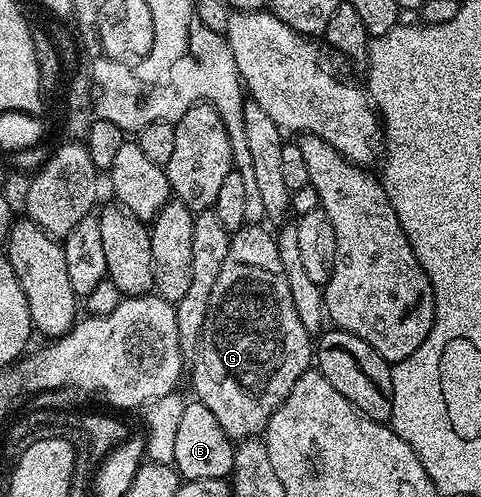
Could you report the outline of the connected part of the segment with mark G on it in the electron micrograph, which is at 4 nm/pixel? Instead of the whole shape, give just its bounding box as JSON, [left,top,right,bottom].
[189,223,313,443]

